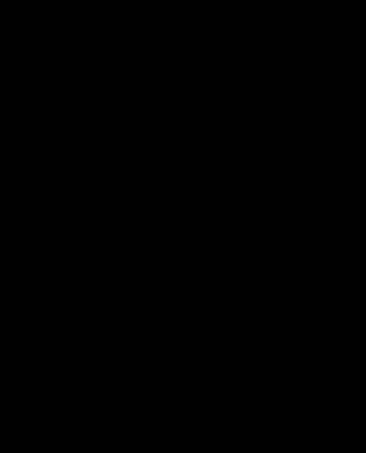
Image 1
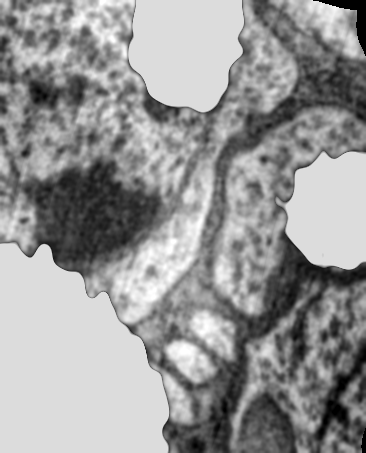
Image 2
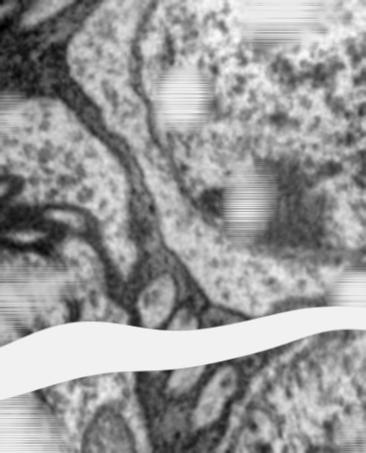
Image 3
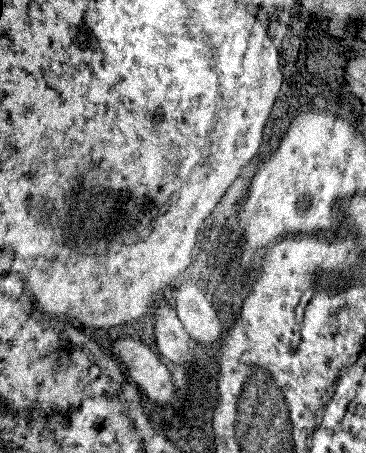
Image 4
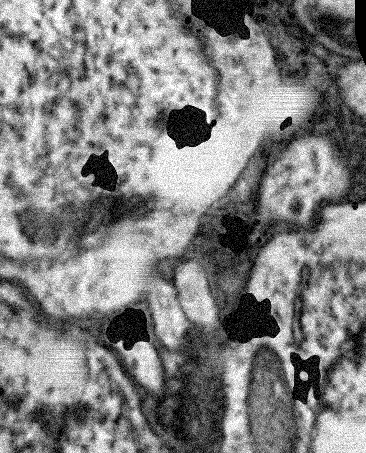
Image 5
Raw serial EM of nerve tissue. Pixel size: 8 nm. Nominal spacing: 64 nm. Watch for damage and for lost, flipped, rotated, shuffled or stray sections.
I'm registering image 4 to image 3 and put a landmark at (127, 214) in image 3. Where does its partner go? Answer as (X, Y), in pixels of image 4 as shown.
(231, 242)

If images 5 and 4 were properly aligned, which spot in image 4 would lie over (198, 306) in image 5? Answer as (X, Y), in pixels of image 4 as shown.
(194, 315)

